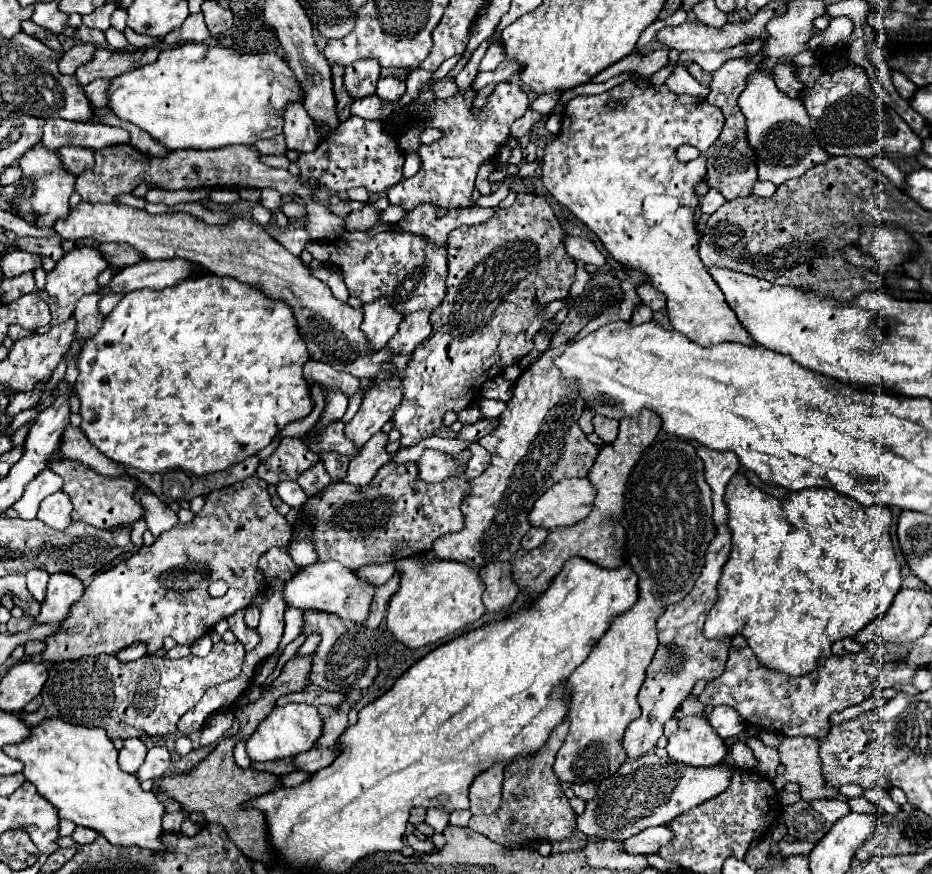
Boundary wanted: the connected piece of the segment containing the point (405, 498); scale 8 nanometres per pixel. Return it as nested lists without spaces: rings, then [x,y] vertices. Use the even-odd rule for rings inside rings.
[[[414,462],[384,464],[368,486],[354,486],[346,482],[332,482],[320,496],[310,496],[302,506],[306,518],[314,518],[314,532],[310,534],[300,520],[294,528],[292,542],[310,540],[316,548],[318,562],[336,560],[346,568],[360,568],[364,564],[386,564],[400,558],[426,554],[434,542],[464,526],[460,512],[462,498],[468,492],[468,480],[456,476],[438,484],[426,484],[418,478]]]

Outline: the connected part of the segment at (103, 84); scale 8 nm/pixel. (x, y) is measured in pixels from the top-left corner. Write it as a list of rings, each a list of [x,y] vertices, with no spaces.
[[[94,80],[92,84],[84,86],[84,92],[92,104],[92,118],[90,122],[102,122],[102,118],[106,118],[106,112],[108,112],[108,106],[106,106],[106,100],[108,100],[108,86],[110,86],[110,80]]]

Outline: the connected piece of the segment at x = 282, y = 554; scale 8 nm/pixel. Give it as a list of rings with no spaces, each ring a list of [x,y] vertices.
[[[290,544],[284,548],[270,548],[264,556],[260,556],[260,570],[264,582],[268,584],[268,588],[276,588],[276,592],[280,592],[284,582],[298,572],[296,564],[292,564],[292,556],[288,550]]]

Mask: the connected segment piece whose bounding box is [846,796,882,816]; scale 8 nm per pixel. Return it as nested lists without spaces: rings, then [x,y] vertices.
[[[848,798],[846,800],[848,802],[848,806],[850,806],[850,810],[852,812],[872,812],[872,814],[876,814],[876,816],[880,816],[882,812],[874,806],[874,804],[870,804],[866,798]]]

